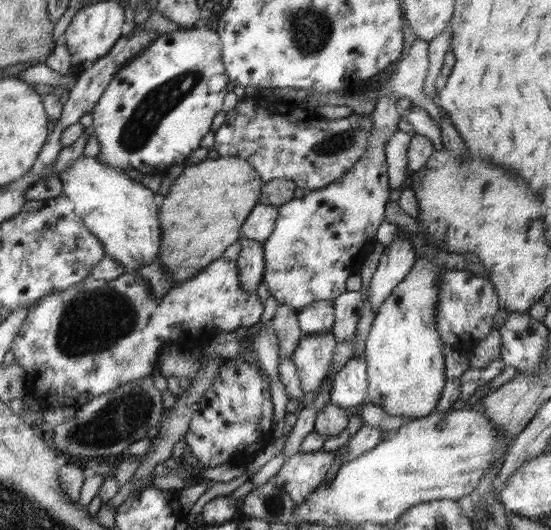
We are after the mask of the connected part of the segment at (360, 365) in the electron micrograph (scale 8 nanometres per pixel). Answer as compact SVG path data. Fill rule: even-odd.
M352 358L342 365L330 385L331 403L344 409L355 409L370 397L366 359Z

